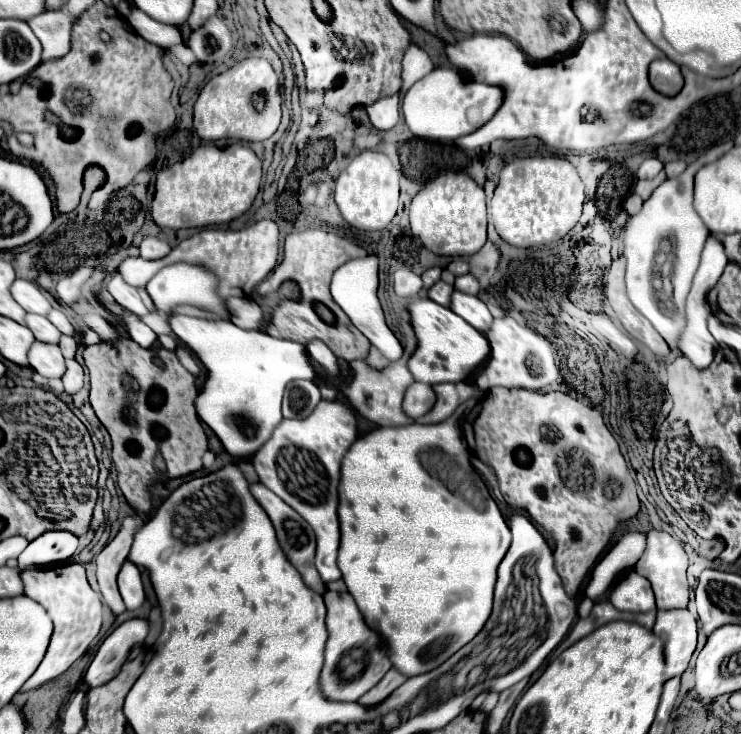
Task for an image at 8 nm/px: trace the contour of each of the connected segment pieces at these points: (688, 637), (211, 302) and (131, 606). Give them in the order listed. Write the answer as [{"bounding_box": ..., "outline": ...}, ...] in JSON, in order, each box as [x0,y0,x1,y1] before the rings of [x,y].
[{"bounding_box":[652,610,697,678],"outline":[[[657,610],[652,630],[663,642],[665,678],[681,676],[697,646],[697,620],[689,610]]]},{"bounding_box":[147,264,225,314],"outline":[[[171,264],[159,270],[147,284],[147,294],[151,296],[155,304],[155,312],[159,314],[171,314],[171,310],[179,304],[193,304],[205,310],[213,310],[217,314],[225,312],[223,300],[217,296],[217,276],[209,274],[203,266],[191,266],[191,264]]]},{"bounding_box":[119,560,145,610],"outline":[[[129,560],[125,562],[125,566],[119,572],[119,592],[123,596],[123,602],[125,602],[127,610],[137,610],[145,600],[141,574],[139,574],[137,566]]]}]

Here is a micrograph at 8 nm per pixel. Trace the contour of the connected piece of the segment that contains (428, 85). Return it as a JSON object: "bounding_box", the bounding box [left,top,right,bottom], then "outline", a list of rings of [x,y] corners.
{"bounding_box":[401,68,503,140],"outline":[[[435,68],[425,78],[415,82],[401,100],[405,124],[417,138],[427,140],[455,140],[481,128],[497,112],[503,102],[501,88],[463,82],[453,68]]]}

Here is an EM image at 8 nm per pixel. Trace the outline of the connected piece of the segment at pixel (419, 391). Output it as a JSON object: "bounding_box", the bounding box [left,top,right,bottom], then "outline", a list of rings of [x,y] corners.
{"bounding_box":[403,382,435,418],"outline":[[[413,382],[409,388],[407,388],[407,394],[405,394],[405,400],[403,400],[403,410],[407,416],[411,418],[419,418],[423,414],[429,412],[429,408],[433,406],[435,402],[435,394],[433,394],[433,388],[429,384],[421,384],[421,382]]]}

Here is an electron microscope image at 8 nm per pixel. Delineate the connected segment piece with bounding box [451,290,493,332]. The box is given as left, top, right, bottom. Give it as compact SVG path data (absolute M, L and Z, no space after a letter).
M459 290L453 292L453 300L451 300L451 310L461 316L463 320L467 320L475 330L479 332L487 332L491 322L493 322L493 316L489 312L489 308L477 298L477 296L471 296L471 294L463 294Z

